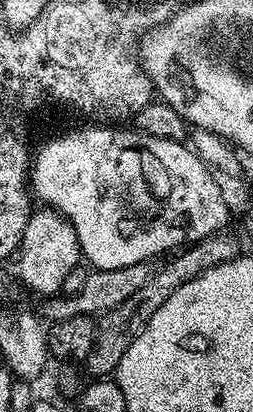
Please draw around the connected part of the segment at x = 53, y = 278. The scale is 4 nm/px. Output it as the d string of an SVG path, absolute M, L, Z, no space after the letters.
M39 207L27 218L27 226L23 232L23 238L17 250L19 257L19 277L35 293L40 293L40 298L46 299L63 293L65 275L73 271L81 261L79 240L71 222L62 213L51 207Z

